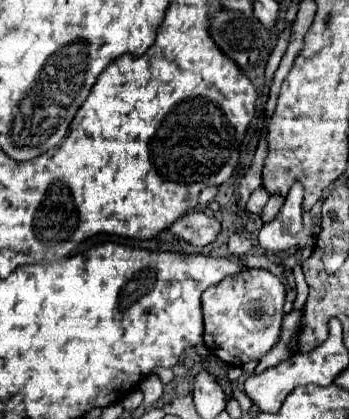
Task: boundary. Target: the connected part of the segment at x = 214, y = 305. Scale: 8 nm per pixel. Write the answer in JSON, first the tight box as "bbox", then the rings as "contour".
{"bbox":[202,268,286,366],"contour":[[[246,268],[244,272],[206,288],[202,294],[206,348],[230,366],[242,366],[250,360],[264,358],[278,342],[284,298],[286,290],[282,282],[272,272],[258,268]]]}

